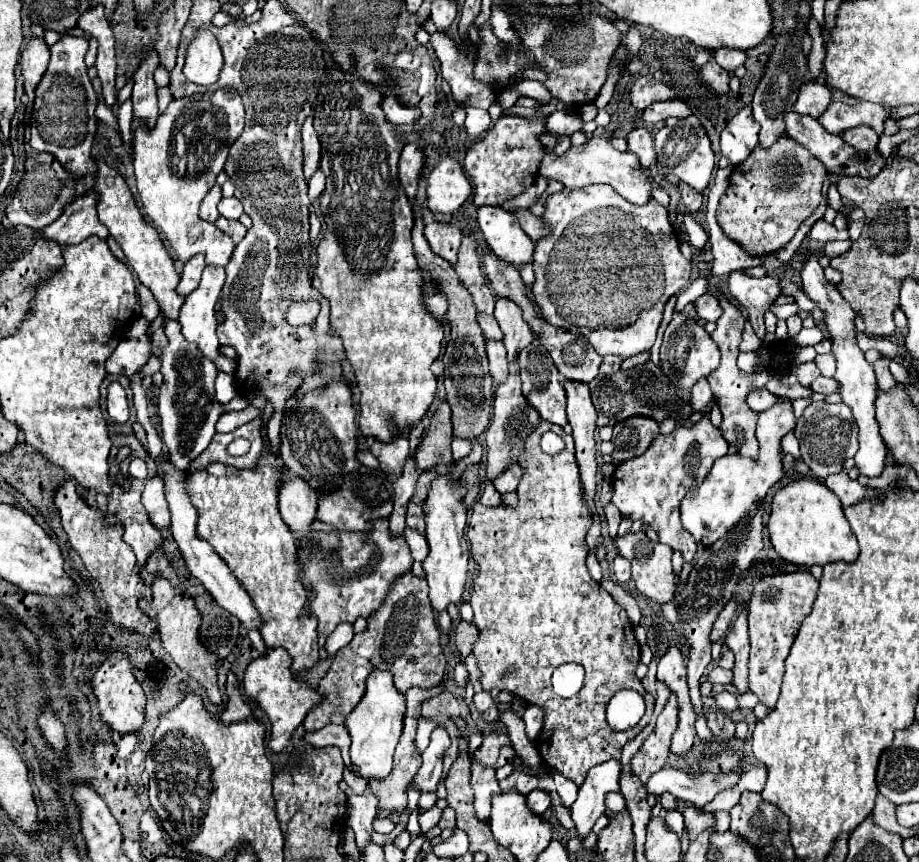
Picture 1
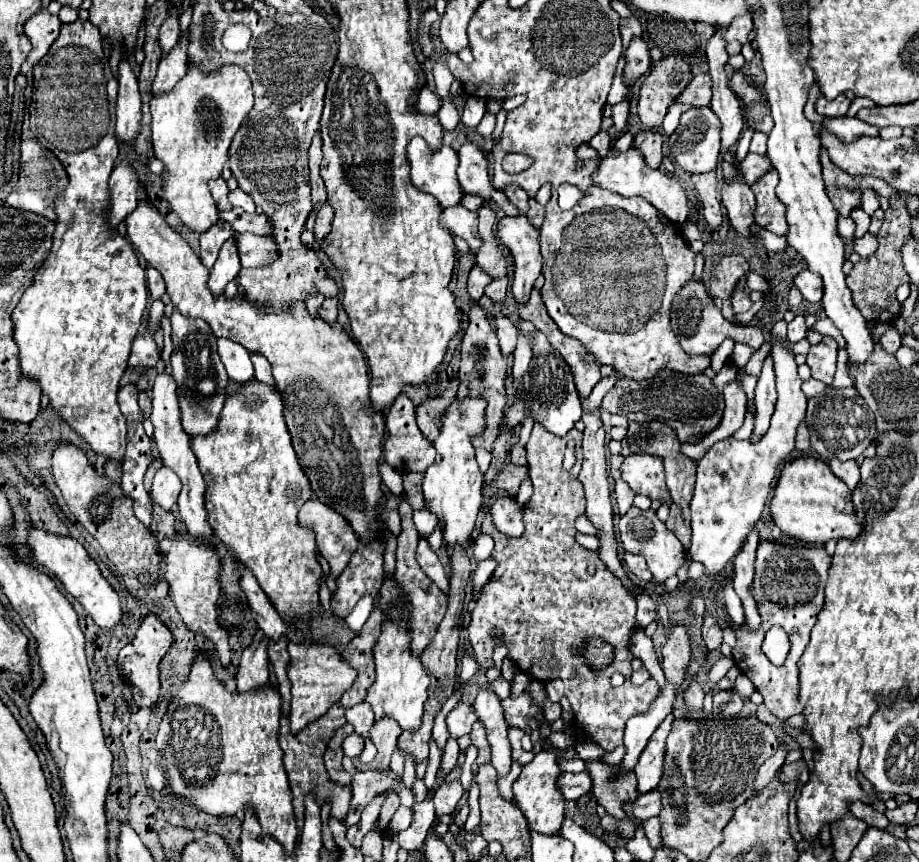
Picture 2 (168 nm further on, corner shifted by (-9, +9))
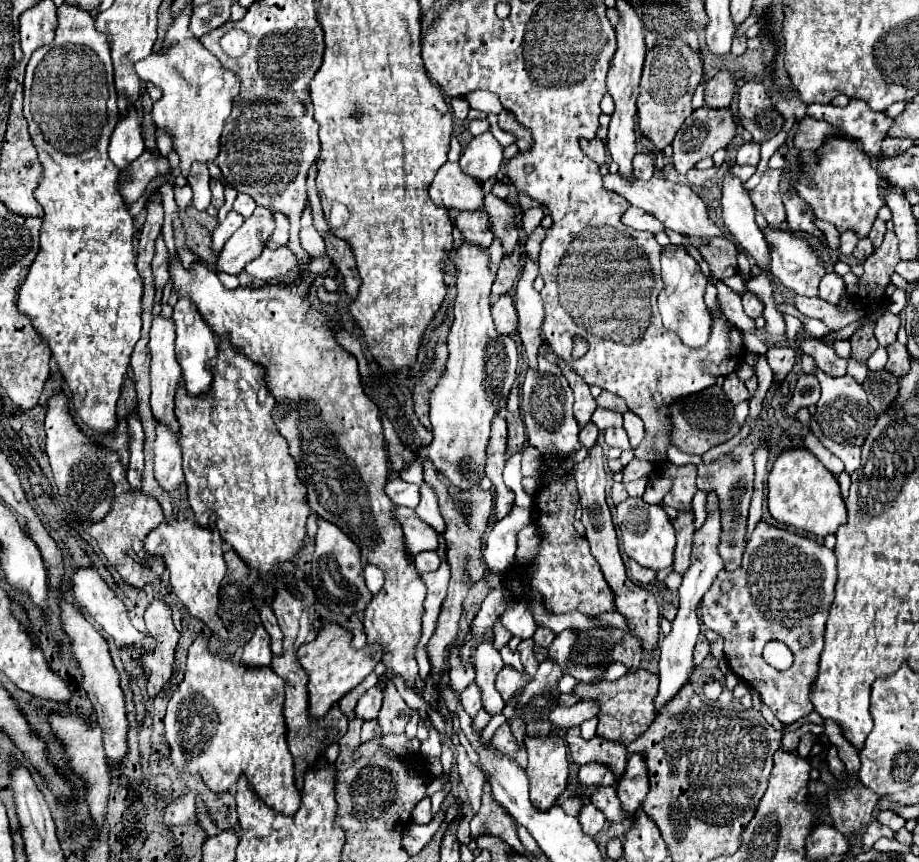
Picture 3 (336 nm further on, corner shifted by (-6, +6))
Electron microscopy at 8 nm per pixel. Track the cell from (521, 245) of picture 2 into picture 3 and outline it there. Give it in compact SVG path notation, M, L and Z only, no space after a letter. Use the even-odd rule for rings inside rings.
M525 255L523 273L515 287L515 309L519 315L519 337L529 357L529 365L535 367L537 351L543 343L541 325L543 325L543 301L541 295L533 289L533 281L539 275L539 267Z

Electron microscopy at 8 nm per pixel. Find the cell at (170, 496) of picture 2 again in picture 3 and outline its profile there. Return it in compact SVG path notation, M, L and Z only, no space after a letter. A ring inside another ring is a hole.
M157 425L155 479L167 493L175 493L185 483L181 469L181 449L175 443L173 433L165 425Z

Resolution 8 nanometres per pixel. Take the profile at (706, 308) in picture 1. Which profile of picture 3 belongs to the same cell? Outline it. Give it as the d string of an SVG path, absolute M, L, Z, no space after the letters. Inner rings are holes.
M747 293L743 297L743 309L751 319L755 319L761 315L761 301L757 301L757 297L753 297L753 293Z

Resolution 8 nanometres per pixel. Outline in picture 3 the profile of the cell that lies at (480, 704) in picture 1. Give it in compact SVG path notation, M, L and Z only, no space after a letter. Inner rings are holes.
M505 665L505 667L501 669L501 673L497 675L495 687L497 687L497 691L501 693L503 701L509 701L521 687L525 687L525 683L528 683L528 681L532 679L533 677L525 671L515 671L513 667Z

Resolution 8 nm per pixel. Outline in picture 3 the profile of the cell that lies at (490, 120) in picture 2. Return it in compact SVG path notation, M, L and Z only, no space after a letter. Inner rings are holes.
M491 131L473 137L459 159L461 171L481 182L485 182L491 177L489 169L497 171L501 167L501 163L503 163L503 147L491 135Z

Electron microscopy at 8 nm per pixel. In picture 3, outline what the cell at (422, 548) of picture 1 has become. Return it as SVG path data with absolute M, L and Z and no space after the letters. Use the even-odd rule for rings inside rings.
M427 483L421 485L421 503L417 505L415 513L417 513L417 517L421 521L429 523L437 533L441 533L441 529L443 529L445 523L443 523L443 517L439 513L439 507L437 507L437 497L435 497L433 489L429 489Z

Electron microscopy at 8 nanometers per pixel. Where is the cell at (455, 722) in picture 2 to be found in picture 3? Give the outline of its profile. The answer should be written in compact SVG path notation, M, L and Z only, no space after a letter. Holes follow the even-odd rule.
M471 683L463 693L461 693L461 705L465 709L465 713L469 713L469 717L475 717L477 711L481 709L481 697L477 693L477 685Z

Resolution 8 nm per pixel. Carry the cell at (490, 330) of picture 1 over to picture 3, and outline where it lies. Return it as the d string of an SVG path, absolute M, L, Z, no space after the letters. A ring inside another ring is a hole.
M515 249L515 253L511 253L509 257L505 257L499 265L499 271L497 271L497 279L491 287L491 293L493 295L505 295L511 291L511 287L515 285L517 277L519 277L519 271L521 271L521 251Z

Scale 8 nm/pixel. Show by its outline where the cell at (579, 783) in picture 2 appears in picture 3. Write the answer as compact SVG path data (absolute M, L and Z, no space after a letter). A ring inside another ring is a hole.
M591 763L591 765L583 765L579 767L579 773L577 773L577 781L581 787L605 787L605 785L613 785L615 777L609 769L605 769L605 765L597 765L597 763Z

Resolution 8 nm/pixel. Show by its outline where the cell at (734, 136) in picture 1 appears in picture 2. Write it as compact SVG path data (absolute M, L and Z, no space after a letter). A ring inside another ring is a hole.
M754 132L754 136L752 136L752 142L750 142L750 152L754 152L754 154L766 154L766 138L768 136L764 136L762 132Z

